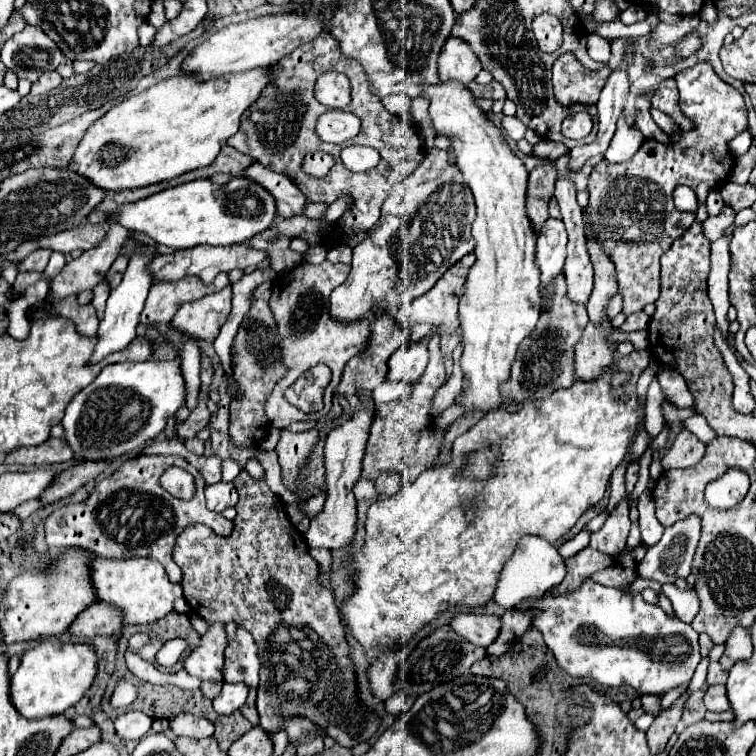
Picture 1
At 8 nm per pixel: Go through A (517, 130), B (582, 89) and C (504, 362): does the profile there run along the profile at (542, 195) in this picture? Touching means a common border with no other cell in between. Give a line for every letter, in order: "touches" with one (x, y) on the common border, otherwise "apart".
A: apart
B: apart
C: touches (525, 209)

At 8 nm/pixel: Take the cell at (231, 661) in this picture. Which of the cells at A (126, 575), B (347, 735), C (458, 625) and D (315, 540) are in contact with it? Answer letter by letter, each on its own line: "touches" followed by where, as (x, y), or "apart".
A: apart
B: touches (247, 630)
C: apart
D: apart

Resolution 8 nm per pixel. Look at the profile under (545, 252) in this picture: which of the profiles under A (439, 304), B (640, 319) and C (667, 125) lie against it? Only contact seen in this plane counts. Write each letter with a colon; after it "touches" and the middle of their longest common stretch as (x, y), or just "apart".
A: apart
B: apart
C: apart

